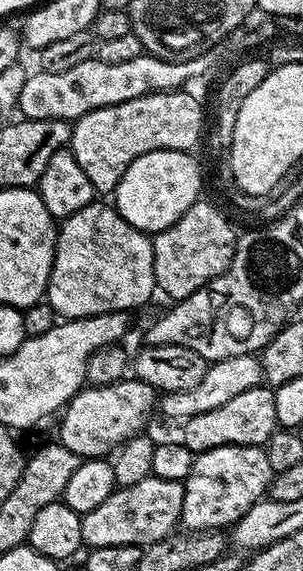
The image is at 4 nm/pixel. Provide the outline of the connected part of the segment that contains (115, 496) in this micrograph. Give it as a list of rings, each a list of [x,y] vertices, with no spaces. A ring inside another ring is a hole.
[[[146,476],[141,482],[124,488],[116,487],[115,491],[97,506],[97,510],[89,510],[82,513],[81,538],[88,549],[104,548],[105,546],[137,546],[148,548],[150,544],[161,542],[169,535],[172,535],[180,527],[181,506],[185,502],[185,490],[182,480],[170,480],[169,478],[157,478]]]

